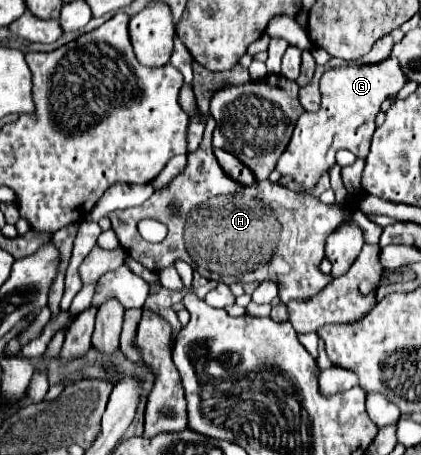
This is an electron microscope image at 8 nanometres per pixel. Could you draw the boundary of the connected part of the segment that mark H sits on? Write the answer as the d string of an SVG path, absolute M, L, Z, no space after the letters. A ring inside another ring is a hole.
M208 116L200 148L196 152L188 154L186 170L178 178L174 178L174 182L168 188L156 190L142 206L126 208L126 210L114 210L114 212L108 214L108 218L112 220L112 228L116 232L116 238L120 240L122 248L126 252L130 252L130 256L134 252L134 260L138 260L144 268L160 272L168 266L174 266L176 260L184 260L194 270L204 268L204 270L210 270L210 272L216 272L216 274L234 276L234 274L252 272L260 264L266 264L268 266L268 278L278 284L280 300L284 304L288 304L294 298L306 300L306 298L318 294L326 284L332 282L332 276L322 274L318 266L324 258L324 242L326 242L328 234L332 234L344 220L348 220L352 216L352 220L364 232L364 242L366 244L378 244L382 228L378 224L374 224L372 220L368 220L360 210L350 212L346 206L340 206L340 204L328 206L328 204L322 204L318 198L312 198L310 194L292 192L292 190L288 190L280 184L274 184L270 180L260 180L252 186L244 186L244 184L232 180L226 172L222 172L222 168L220 168L220 164L218 164L218 160L212 152L214 126L216 126L216 120L212 116ZM142 218L160 220L162 224L166 224L168 226L166 240L160 242L160 244L146 242L138 234L138 228L136 228Z

